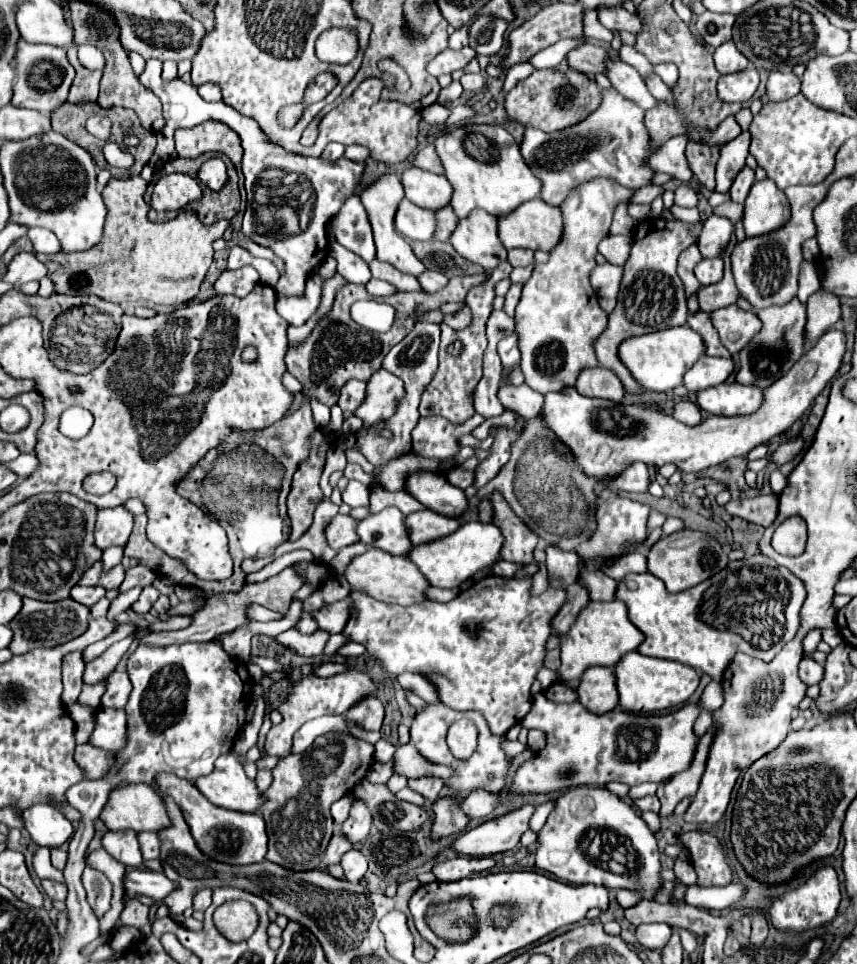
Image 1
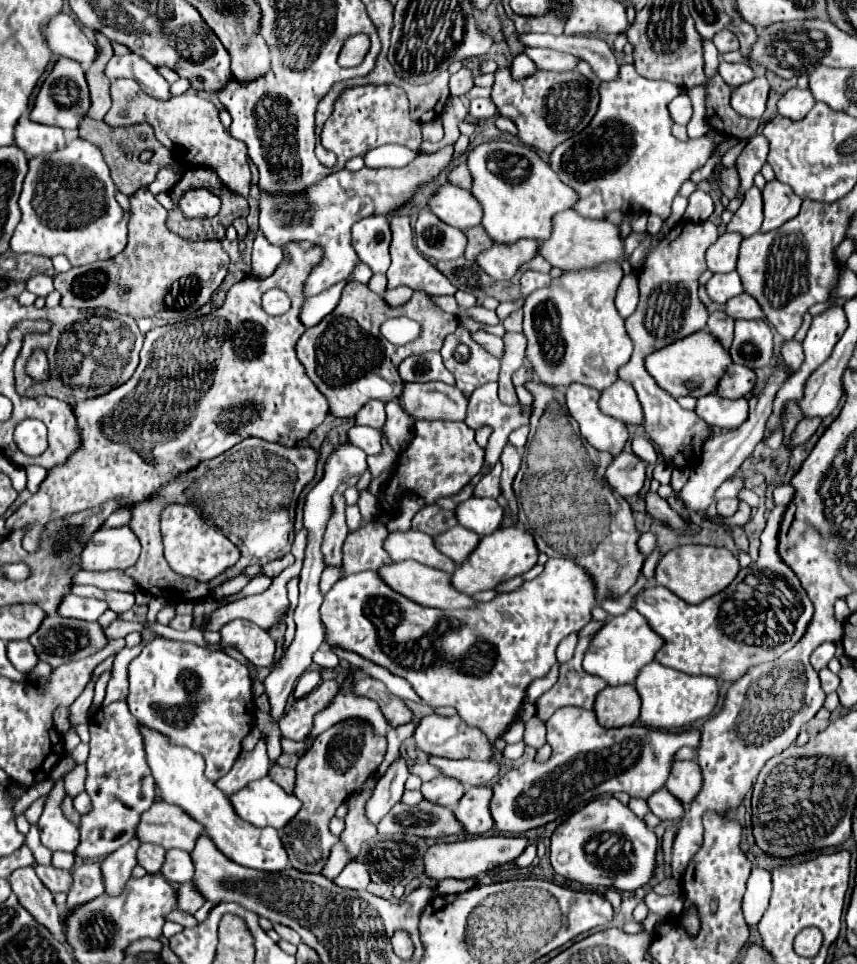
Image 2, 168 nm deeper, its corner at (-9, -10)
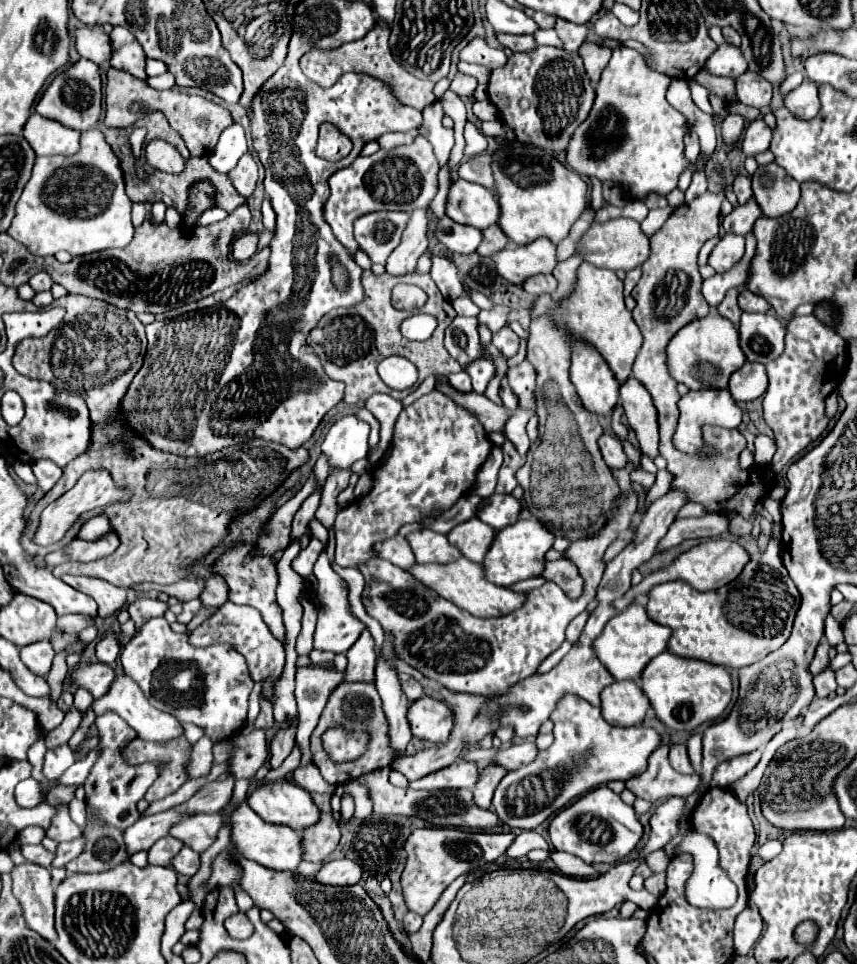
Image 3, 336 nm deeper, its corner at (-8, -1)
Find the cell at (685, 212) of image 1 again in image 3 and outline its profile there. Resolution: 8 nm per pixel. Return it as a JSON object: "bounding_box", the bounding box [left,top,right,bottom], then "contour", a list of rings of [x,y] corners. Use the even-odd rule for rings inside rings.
{"bounding_box":[567,44,689,199],"contour":[[[622,44],[616,46],[609,65],[601,75],[601,81],[597,83],[595,105],[585,123],[579,125],[571,137],[567,149],[567,165],[585,177],[595,175],[601,181],[613,179],[633,199],[643,199],[651,191],[659,195],[671,193],[677,187],[677,179],[681,171],[689,165],[689,161],[683,155],[683,137],[687,133],[687,119],[677,109],[673,109],[665,99],[669,81],[671,79],[667,75],[649,69],[645,59],[635,49],[623,47]]]}

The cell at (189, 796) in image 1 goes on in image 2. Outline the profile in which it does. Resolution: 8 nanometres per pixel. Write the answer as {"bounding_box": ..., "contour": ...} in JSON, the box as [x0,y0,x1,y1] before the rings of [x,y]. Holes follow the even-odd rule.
{"bounding_box":[140,728,288,872],"contour":[[[140,728],[144,736],[144,750],[146,758],[152,770],[152,776],[156,780],[156,786],[162,792],[162,800],[168,804],[176,804],[188,812],[194,820],[200,820],[204,824],[204,832],[212,838],[216,848],[234,860],[240,866],[248,866],[254,870],[264,870],[264,872],[278,872],[288,866],[288,856],[284,852],[284,846],[280,842],[280,834],[274,828],[256,828],[244,820],[238,818],[234,812],[230,800],[212,784],[210,780],[204,778],[204,758],[184,746],[174,746],[168,742],[166,736],[150,730],[150,728]]]}

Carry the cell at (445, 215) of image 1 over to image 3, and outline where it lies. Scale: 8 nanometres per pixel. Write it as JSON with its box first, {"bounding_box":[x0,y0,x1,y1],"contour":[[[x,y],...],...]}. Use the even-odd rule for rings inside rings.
{"bounding_box":[477,225,509,257],"contour":[[[491,225],[487,229],[483,229],[483,243],[479,245],[477,253],[483,257],[493,255],[495,251],[503,251],[507,247],[509,239],[507,235],[503,235],[503,229],[499,225]]]}

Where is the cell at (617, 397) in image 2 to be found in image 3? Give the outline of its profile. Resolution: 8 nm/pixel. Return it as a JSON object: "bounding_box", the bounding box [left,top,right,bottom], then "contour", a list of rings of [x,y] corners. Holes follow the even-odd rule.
{"bounding_box":[621,377,659,459],"contour":[[[629,377],[621,385],[621,405],[625,409],[627,425],[635,431],[639,447],[651,459],[659,455],[659,425],[657,425],[657,409],[649,391],[633,377]]]}

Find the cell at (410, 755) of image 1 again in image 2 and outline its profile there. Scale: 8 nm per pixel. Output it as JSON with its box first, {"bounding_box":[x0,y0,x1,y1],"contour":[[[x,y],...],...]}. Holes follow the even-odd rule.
{"bounding_box":[430,758,500,786],"contour":[[[430,758],[432,766],[436,766],[444,776],[462,782],[464,786],[482,786],[490,782],[500,768],[496,762],[474,762],[474,760],[448,760],[448,758]]]}

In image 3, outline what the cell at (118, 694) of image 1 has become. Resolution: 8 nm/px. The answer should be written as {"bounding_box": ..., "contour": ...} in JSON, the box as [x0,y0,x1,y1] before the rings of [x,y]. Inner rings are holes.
{"bounding_box":[71,663,115,699],"contour":[[[91,663],[91,665],[83,665],[75,669],[71,677],[77,683],[77,687],[87,689],[93,695],[93,699],[99,699],[111,687],[115,679],[115,671],[105,663]]]}

